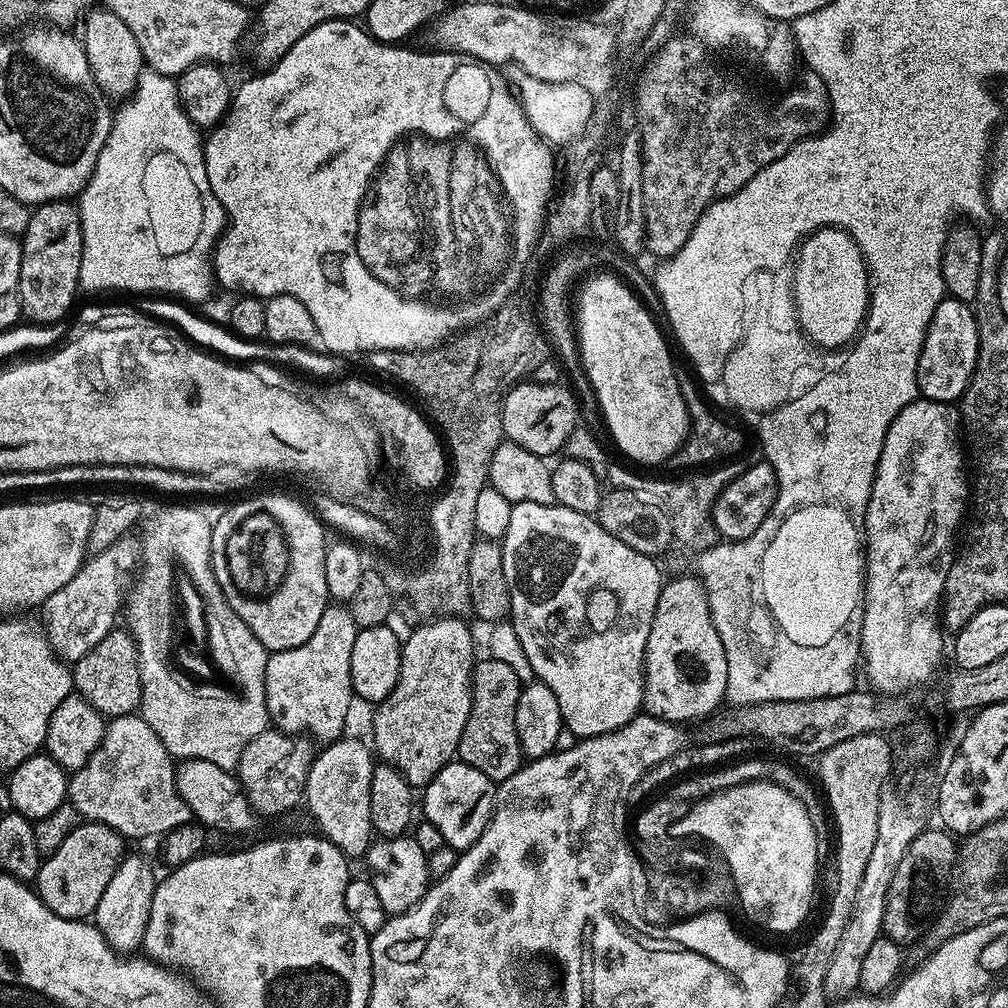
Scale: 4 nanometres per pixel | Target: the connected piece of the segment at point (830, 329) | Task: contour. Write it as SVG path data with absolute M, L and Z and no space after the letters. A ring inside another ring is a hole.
M828 232L820 233L820 236L816 236L816 239L812 240L808 247L804 250L802 257L795 259L796 261L796 278L792 284L795 292L797 314L800 320L800 326L804 333L808 335L814 343L820 345L826 349L837 349L843 345L847 345L849 341L853 339L861 331L864 317L868 315L868 302L870 299L870 281L867 280L863 273L863 268L860 265L860 258L858 257L855 248L852 244L848 243L848 240L844 236L840 236L839 233Z

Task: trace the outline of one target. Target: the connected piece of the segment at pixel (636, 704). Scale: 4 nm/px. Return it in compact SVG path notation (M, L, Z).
M618 538L608 540L608 576L588 576L588 580L584 580L584 572L576 576L576 556L572 556L572 564L568 564L564 556L552 556L552 560L556 560L556 572L564 572L564 568L572 568L572 580L512 580L510 623L517 631L518 639L526 652L526 658L533 667L535 679L539 683L550 686L550 690L554 690L554 698L558 698L565 729L572 731L577 738L601 736L626 726L634 717L641 715L644 708L644 661L640 659L640 652L646 654L646 642L650 638L652 623L656 618L656 607L662 587L660 568L656 565L659 563L651 556L638 554L638 550L630 550L630 546L626 546L626 542L618 542Z

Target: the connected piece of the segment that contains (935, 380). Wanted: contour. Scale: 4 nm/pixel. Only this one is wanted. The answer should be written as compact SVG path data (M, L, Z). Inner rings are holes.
M945 298L938 310L934 310L934 318L930 318L930 326L922 342L922 354L918 358L916 371L919 395L943 404L959 401L972 381L979 345L975 311L965 301Z

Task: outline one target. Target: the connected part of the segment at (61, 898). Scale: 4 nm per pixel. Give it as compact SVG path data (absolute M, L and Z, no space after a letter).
M82 822L66 837L66 842L58 846L50 855L43 857L40 869L34 881L34 891L40 897L40 901L54 914L58 914L67 920L84 920L95 913L98 906L98 898L110 886L110 878L114 878L116 867L120 864L126 849L122 845L122 837L110 826L95 822Z

